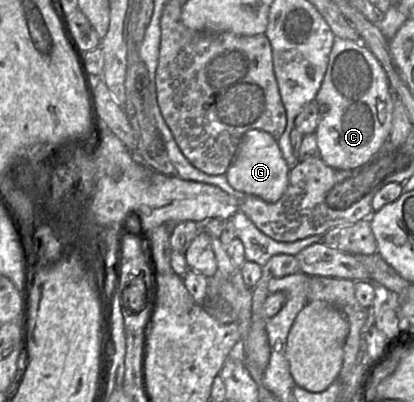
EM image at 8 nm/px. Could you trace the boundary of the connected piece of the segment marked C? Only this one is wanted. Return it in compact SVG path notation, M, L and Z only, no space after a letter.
M335 37L315 102L319 108L319 122L315 131L319 156L328 166L335 169L356 168L366 163L389 139L394 109L392 88L375 55L360 41Z

